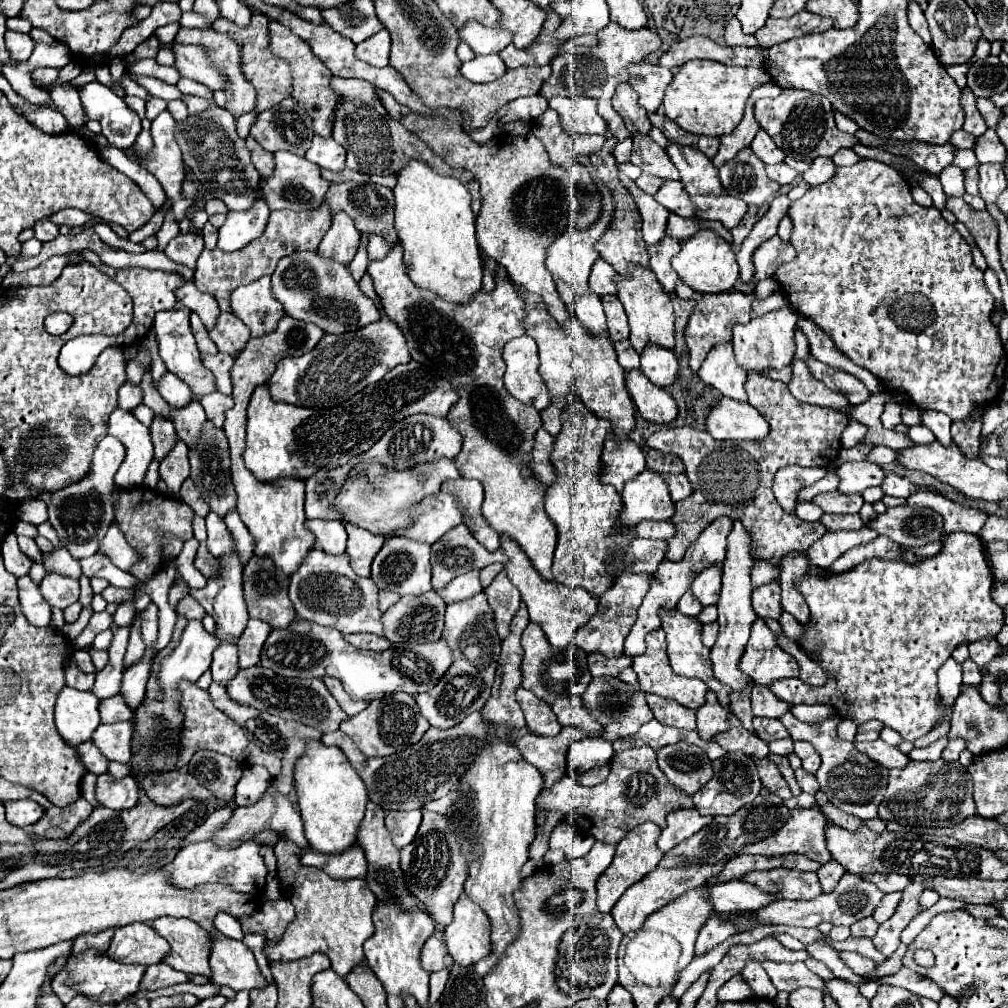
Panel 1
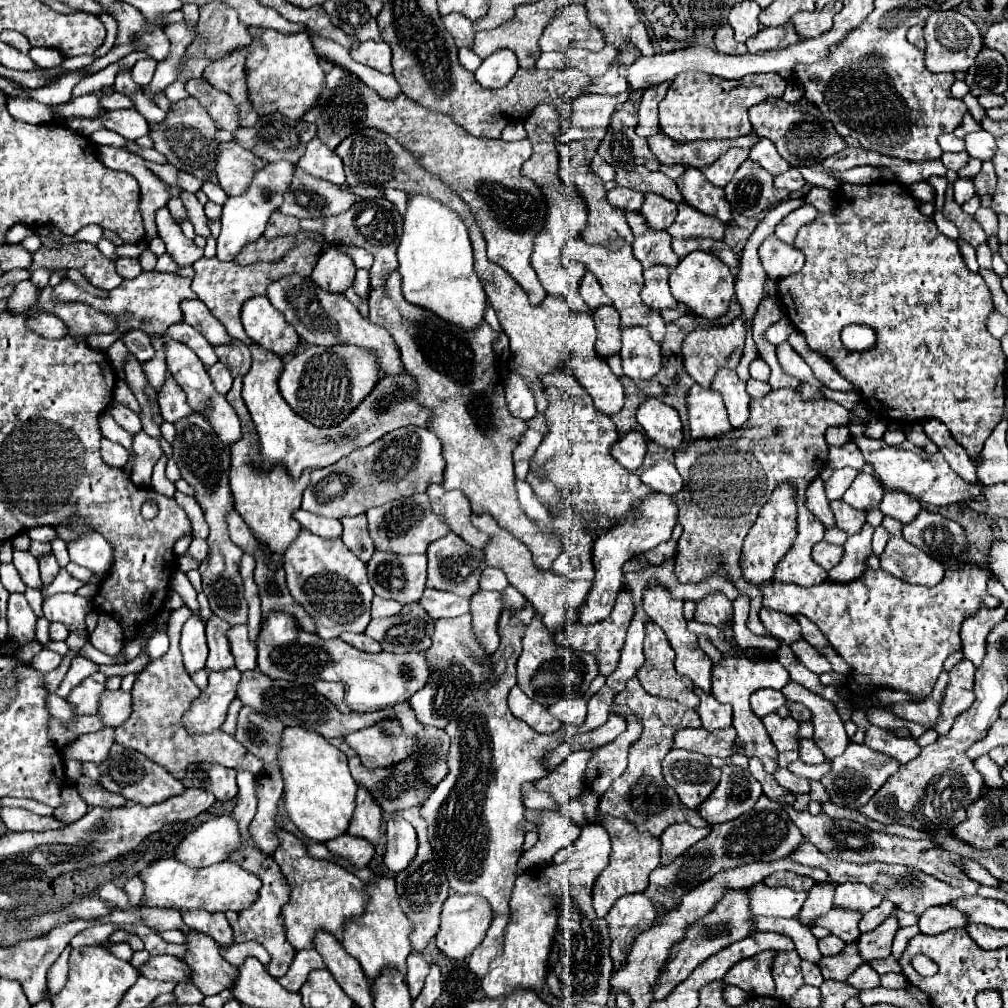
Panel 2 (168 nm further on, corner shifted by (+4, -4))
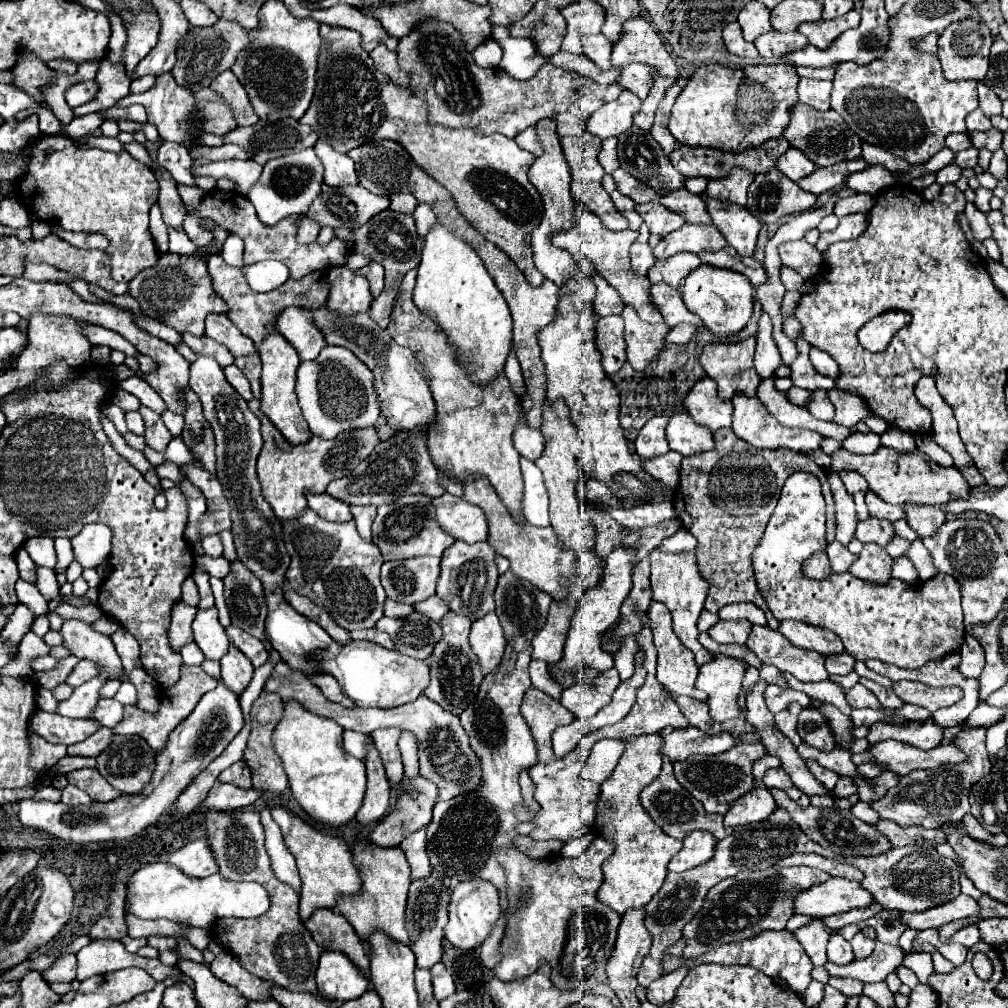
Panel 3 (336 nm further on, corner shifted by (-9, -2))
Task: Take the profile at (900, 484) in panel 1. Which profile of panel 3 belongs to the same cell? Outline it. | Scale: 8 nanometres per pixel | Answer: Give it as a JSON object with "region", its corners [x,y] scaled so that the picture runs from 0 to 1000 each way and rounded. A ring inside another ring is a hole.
{"region":[[[897,502],[897,508],[899,508],[899,518],[901,522],[913,532],[913,534],[919,534],[919,532],[927,532],[931,528],[931,524],[940,516],[938,510],[935,508],[935,504],[903,504]]]}

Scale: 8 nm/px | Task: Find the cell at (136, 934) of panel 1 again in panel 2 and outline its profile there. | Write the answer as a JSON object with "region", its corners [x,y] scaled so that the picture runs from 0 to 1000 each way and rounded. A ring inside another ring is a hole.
{"region":[[[150,948],[144,956],[140,956],[140,968],[148,972],[168,972],[180,974],[180,970],[188,970],[188,962],[184,962],[184,954],[174,948]]]}

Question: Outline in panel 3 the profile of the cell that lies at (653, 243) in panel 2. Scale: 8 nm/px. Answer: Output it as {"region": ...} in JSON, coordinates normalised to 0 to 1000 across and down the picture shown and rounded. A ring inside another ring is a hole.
{"region":[[[675,250],[673,254],[667,254],[665,258],[661,258],[661,262],[649,262],[643,270],[643,276],[647,282],[659,280],[667,286],[675,286],[675,282],[679,280],[679,276],[690,268],[694,264],[694,256],[683,250]]]}

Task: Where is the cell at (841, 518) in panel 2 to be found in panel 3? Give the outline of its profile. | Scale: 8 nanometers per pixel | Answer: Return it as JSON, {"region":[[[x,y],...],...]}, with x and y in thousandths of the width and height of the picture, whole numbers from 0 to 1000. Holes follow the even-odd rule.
{"region":[[[861,514],[857,518],[851,518],[849,524],[849,534],[855,540],[869,538],[869,542],[879,544],[887,532],[887,522],[881,516],[871,516],[871,514]]]}

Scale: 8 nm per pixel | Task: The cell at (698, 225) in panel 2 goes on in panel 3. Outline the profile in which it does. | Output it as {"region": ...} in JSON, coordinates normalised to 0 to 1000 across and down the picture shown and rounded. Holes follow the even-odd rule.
{"region":[[[679,222],[671,230],[665,230],[661,238],[657,238],[649,246],[649,256],[663,258],[665,254],[673,250],[710,250],[720,244],[720,238],[716,238],[716,232],[708,222],[702,222],[702,226],[696,226],[696,222]]]}

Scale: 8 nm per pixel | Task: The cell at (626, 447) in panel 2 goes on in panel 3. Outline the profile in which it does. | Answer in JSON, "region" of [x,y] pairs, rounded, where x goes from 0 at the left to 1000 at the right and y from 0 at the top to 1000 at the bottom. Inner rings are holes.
{"region":[[[661,411],[649,413],[639,421],[639,425],[635,427],[635,431],[629,438],[631,450],[637,456],[643,456],[643,454],[665,448],[665,442],[663,442],[663,437],[661,437],[661,423],[663,423],[663,413]]]}

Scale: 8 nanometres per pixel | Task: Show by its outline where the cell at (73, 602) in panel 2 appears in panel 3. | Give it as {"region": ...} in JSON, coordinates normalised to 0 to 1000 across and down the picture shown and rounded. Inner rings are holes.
{"region":[[[67,615],[63,617],[60,625],[63,633],[63,641],[67,647],[75,653],[91,655],[99,663],[99,669],[103,675],[117,675],[121,671],[121,657],[115,649],[115,643],[111,635],[99,627],[93,627],[89,619],[79,615]]]}

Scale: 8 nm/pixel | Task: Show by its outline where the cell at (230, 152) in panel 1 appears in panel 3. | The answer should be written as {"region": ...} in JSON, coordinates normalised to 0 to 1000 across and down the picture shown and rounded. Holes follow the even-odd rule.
{"region":[[[165,71],[165,73],[159,73],[153,81],[153,85],[143,91],[143,93],[128,93],[124,97],[120,98],[115,105],[126,106],[131,103],[141,103],[147,111],[147,121],[153,123],[159,131],[159,135],[163,139],[169,139],[169,141],[177,141],[185,147],[190,147],[192,145],[192,139],[200,133],[198,129],[198,123],[188,115],[194,107],[194,99],[190,97],[190,91],[187,87],[181,87],[173,81],[173,75],[171,71]]]}

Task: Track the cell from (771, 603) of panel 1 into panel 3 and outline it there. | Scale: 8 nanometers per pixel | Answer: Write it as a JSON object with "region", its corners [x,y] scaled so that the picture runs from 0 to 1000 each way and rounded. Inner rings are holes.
{"region":[[[778,615],[774,617],[776,631],[780,631],[788,641],[798,643],[798,645],[808,645],[815,651],[825,651],[825,649],[833,649],[837,647],[835,635],[817,623],[808,623],[804,619],[796,619],[790,615]]]}

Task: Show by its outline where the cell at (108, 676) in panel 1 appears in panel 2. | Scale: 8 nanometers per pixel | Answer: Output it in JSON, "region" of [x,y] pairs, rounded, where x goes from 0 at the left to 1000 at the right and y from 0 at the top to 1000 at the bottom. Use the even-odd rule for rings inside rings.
{"region":[[[94,667],[70,685],[66,692],[76,700],[76,708],[94,708],[98,704],[98,690],[104,687],[104,675],[100,667]]]}

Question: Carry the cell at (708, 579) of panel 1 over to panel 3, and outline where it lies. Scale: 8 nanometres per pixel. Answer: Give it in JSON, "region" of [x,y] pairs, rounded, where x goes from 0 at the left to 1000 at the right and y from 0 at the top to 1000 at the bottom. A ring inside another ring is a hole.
{"region":[[[714,615],[702,625],[702,629],[714,639],[740,639],[744,627],[746,619],[742,615]]]}

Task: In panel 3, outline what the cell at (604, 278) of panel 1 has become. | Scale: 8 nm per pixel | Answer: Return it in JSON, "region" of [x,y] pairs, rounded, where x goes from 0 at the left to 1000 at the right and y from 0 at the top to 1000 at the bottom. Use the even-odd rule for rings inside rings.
{"region":[[[589,272],[587,274],[589,282],[591,282],[591,298],[589,298],[589,312],[599,315],[599,313],[607,313],[607,312],[615,312],[617,310],[617,296],[613,294],[613,290],[609,290],[605,286],[605,282],[601,282],[597,278],[597,274]]]}

